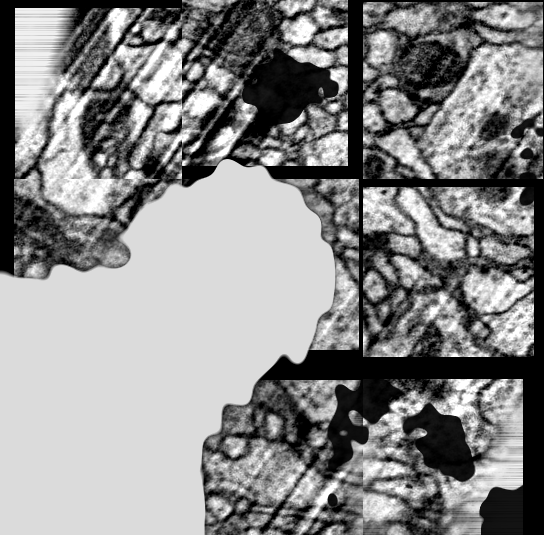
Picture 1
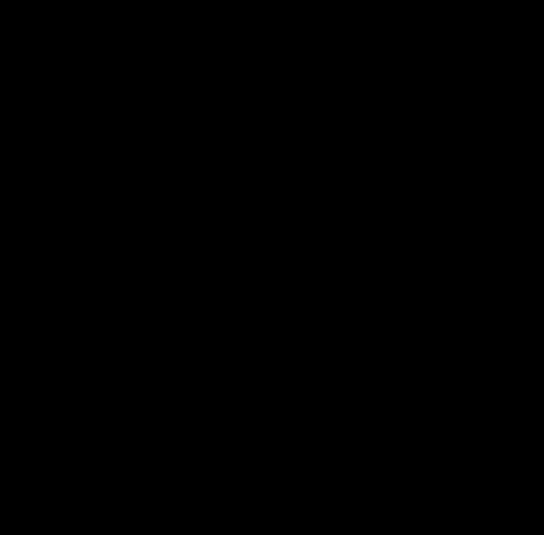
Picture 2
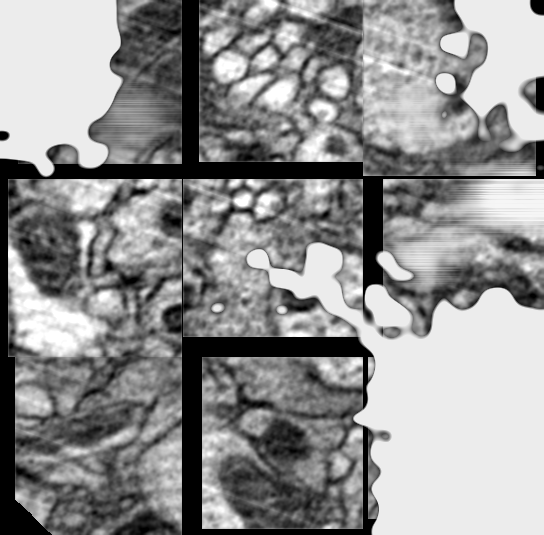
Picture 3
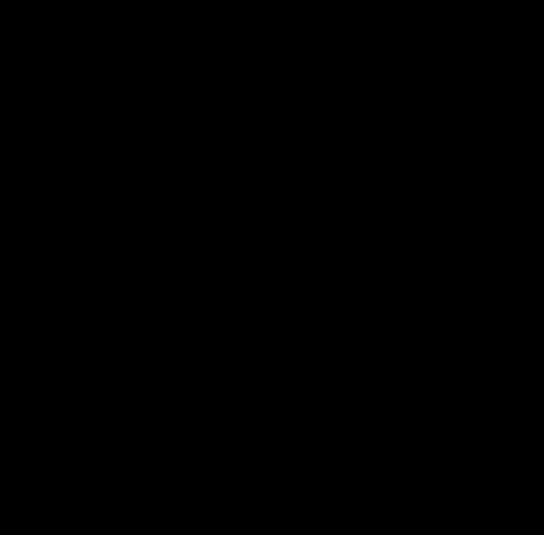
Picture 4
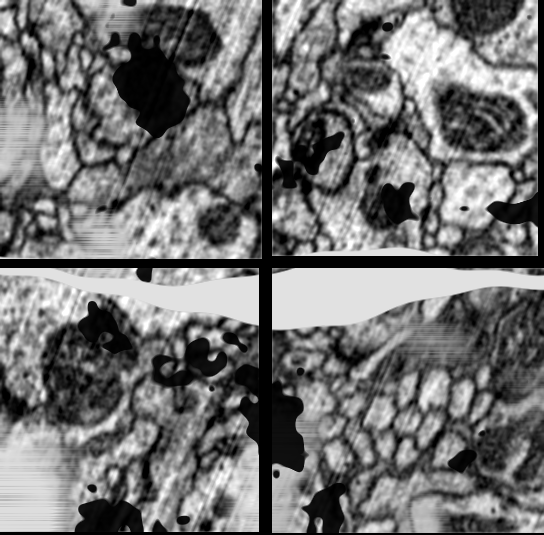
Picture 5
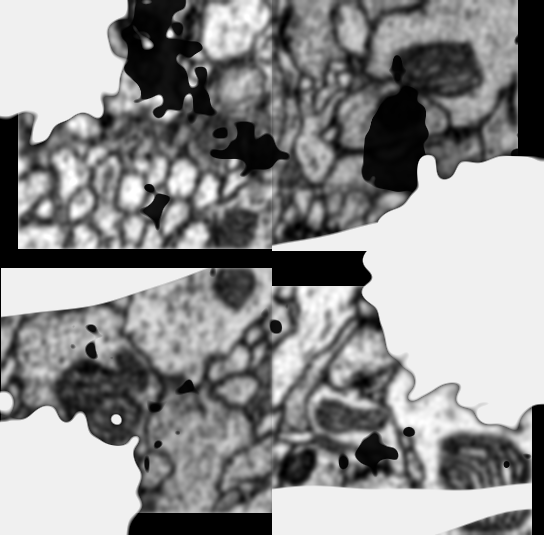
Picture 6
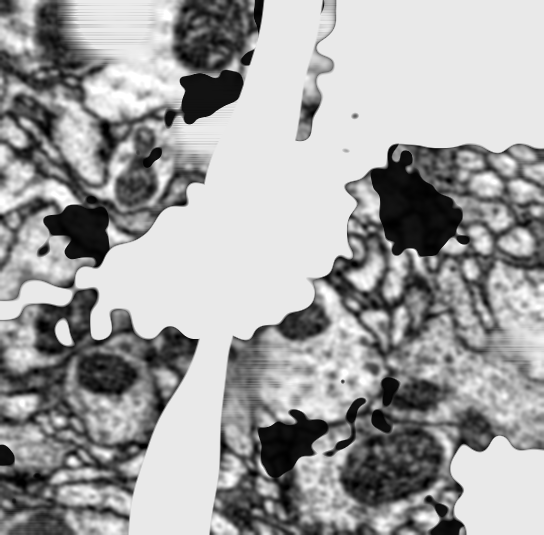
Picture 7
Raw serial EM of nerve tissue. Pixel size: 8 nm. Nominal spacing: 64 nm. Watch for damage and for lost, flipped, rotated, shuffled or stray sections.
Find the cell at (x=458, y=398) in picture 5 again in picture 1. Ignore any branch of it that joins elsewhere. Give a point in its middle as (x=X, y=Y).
(x=296, y=1)

